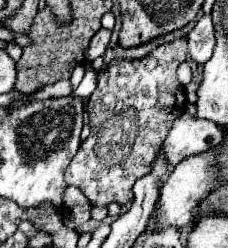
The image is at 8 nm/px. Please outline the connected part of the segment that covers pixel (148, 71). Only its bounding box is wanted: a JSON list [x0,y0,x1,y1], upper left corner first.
[65,38,187,204]

